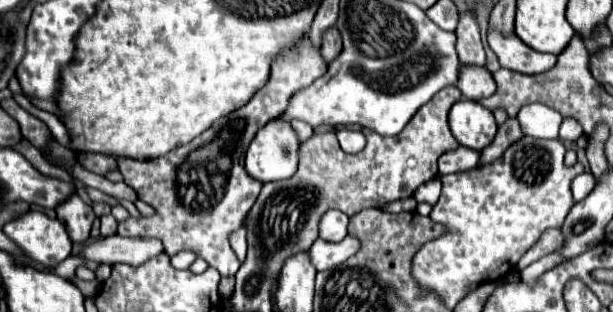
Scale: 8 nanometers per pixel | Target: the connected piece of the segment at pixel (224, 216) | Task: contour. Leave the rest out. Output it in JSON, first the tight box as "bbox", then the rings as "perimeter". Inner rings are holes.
{"bbox":[118,36,328,276],"perimeter":[[[304,36],[298,50],[286,50],[276,58],[268,84],[258,90],[254,98],[242,106],[242,110],[216,120],[202,136],[196,136],[192,142],[178,146],[160,158],[118,158],[118,170],[122,172],[124,182],[136,190],[140,200],[156,210],[154,216],[126,218],[118,226],[118,234],[132,238],[158,238],[168,256],[174,256],[184,248],[196,250],[198,256],[216,268],[221,276],[234,276],[240,268],[240,262],[230,246],[230,234],[242,228],[250,206],[262,190],[262,182],[246,174],[246,148],[254,134],[264,124],[278,118],[290,104],[290,98],[320,78],[326,68],[328,66],[320,52],[312,48],[308,36]]]}

